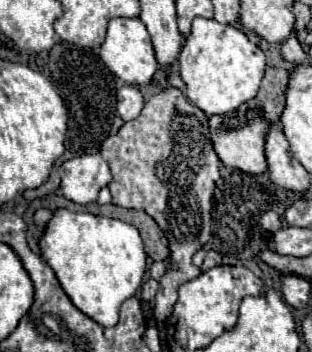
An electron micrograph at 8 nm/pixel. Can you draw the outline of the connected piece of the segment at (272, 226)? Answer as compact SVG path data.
M266 212L266 214L262 216L260 224L262 224L262 228L264 228L264 230L268 230L268 232L276 234L276 232L282 228L282 218L280 218L276 212Z

